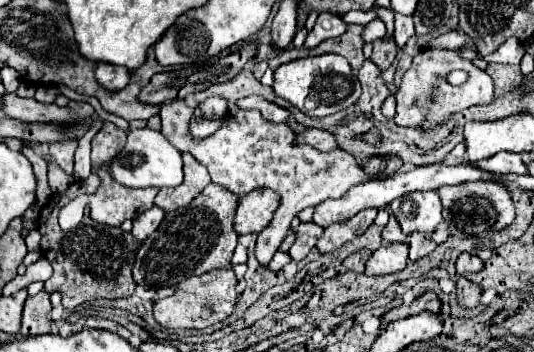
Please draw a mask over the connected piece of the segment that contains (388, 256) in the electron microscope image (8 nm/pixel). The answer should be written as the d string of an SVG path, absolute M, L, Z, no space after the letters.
M382 244L366 262L366 274L392 274L404 270L408 264L408 244Z

